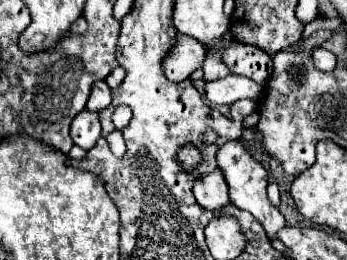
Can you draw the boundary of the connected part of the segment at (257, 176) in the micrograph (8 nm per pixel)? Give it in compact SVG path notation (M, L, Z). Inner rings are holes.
M239 139L227 141L223 145L223 149L217 151L217 165L223 171L225 181L229 185L231 203L237 205L239 209L249 211L263 225L263 229L267 231L269 239L277 237L277 231L285 227L285 219L279 213L279 209L267 199L267 171L265 171L265 167L243 147L243 143Z

